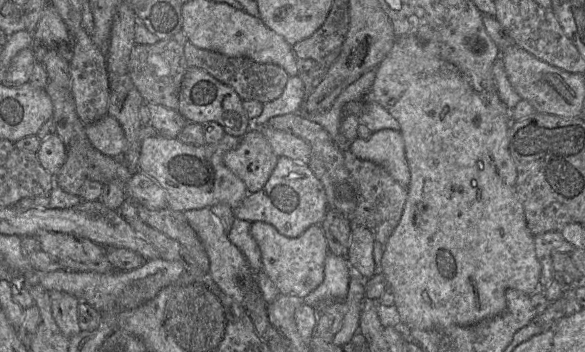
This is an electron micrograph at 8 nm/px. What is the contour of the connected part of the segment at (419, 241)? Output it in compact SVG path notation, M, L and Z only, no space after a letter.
M413 37L395 39L391 51L376 68L376 77L371 90L362 99L346 103L342 108L341 119L346 115L359 117L366 102L379 103L398 121L411 174L400 222L384 245L381 262L382 272L393 291L394 305L402 322L411 328L421 330L470 326L500 314L506 308L505 294L508 289L516 289L527 295L539 290L541 265L535 252L535 236L526 224L524 208L516 190L517 170L509 151L509 129L512 124L510 111L501 113L491 109L455 65L429 52Z

